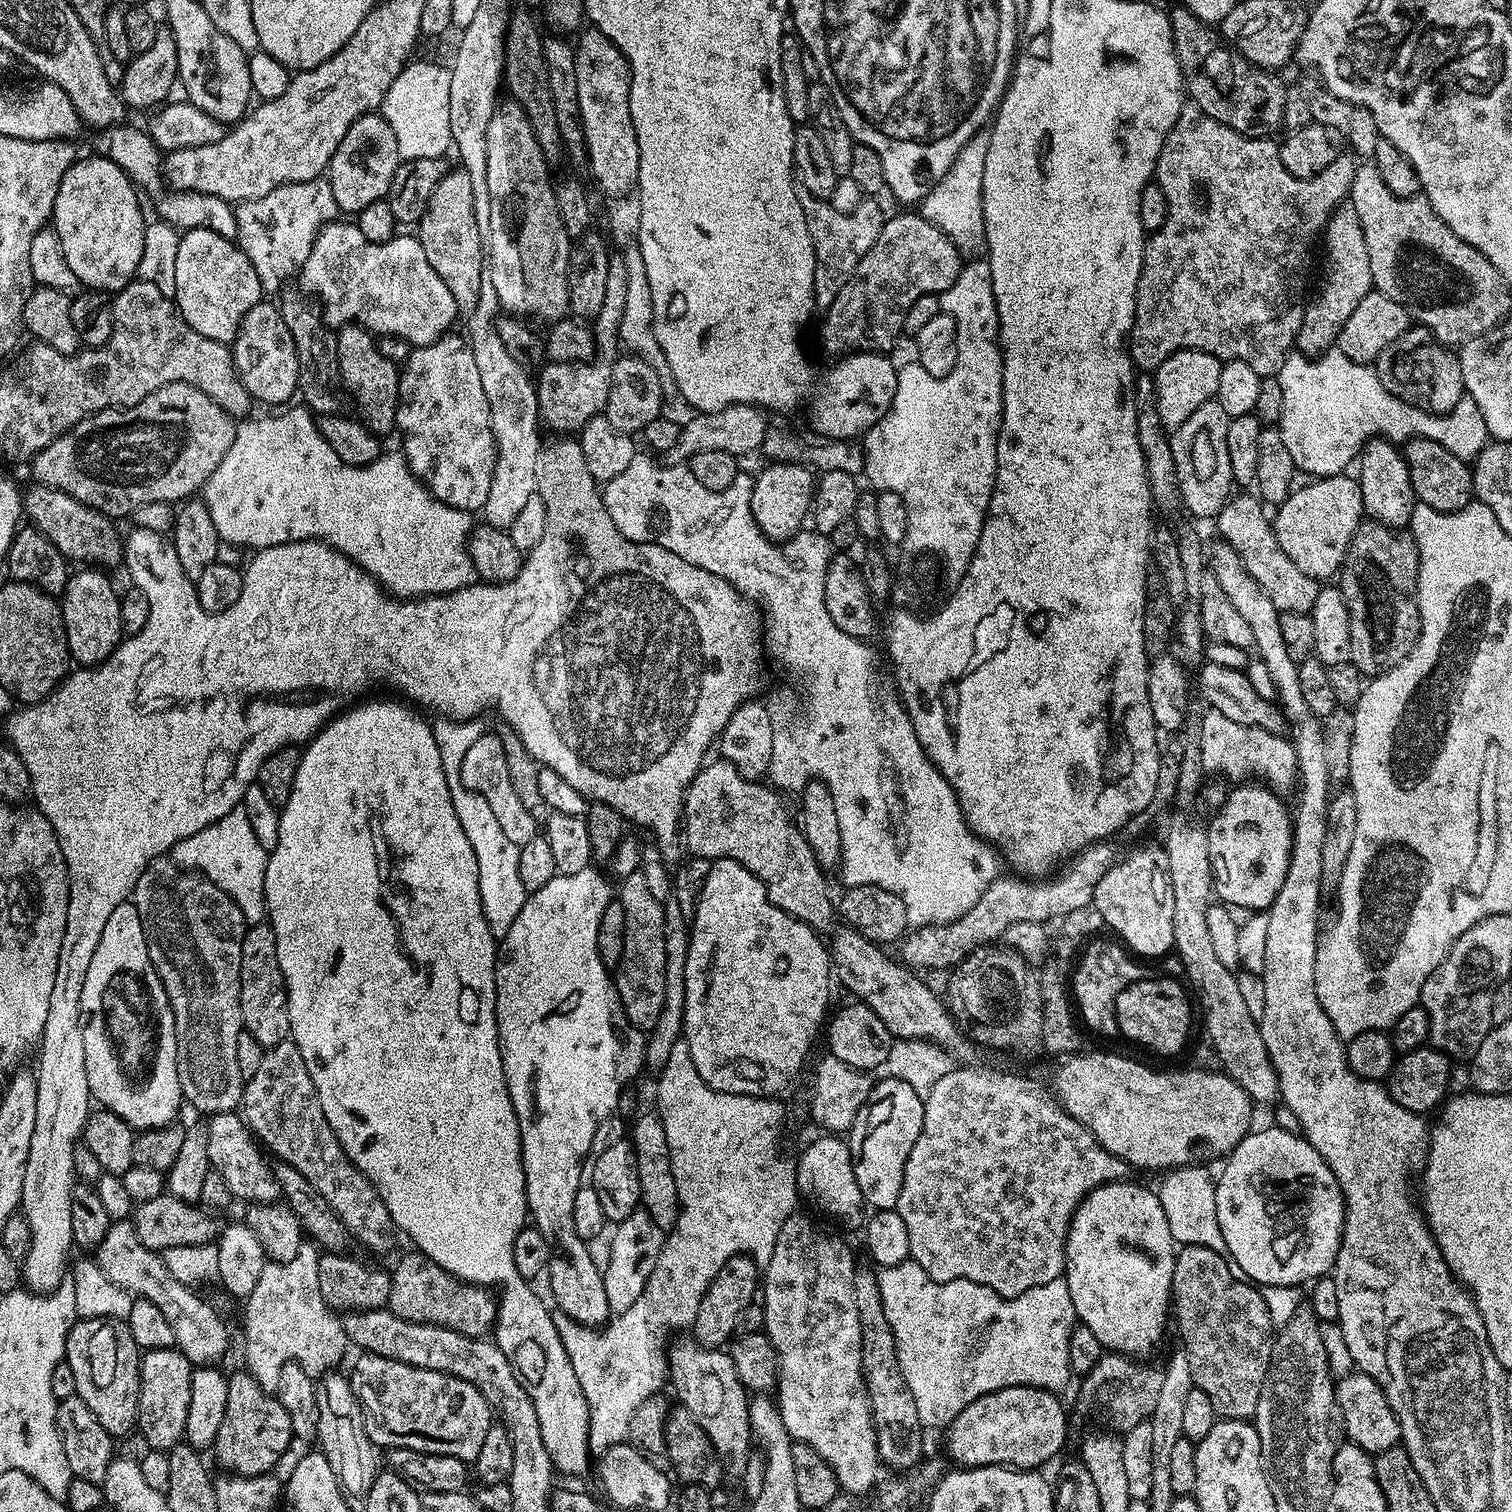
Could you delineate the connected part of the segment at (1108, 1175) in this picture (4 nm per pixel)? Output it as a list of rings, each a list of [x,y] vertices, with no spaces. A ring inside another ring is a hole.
[[[953,1067],[950,1074],[945,1074],[934,1085],[934,1090],[924,1097],[924,1121],[922,1134],[918,1134],[918,1142],[914,1142],[914,1150],[910,1150],[910,1158],[906,1158],[906,1174],[902,1178],[902,1194],[898,1194],[895,1211],[906,1222],[906,1234],[910,1234],[910,1259],[934,1282],[954,1282],[969,1280],[978,1282],[990,1290],[994,1290],[1006,1300],[1013,1300],[1018,1294],[1026,1294],[1026,1290],[1034,1290],[1034,1286],[1046,1286],[1046,1282],[1054,1282],[1064,1275],[1064,1247],[1068,1241],[1068,1228],[1072,1224],[1072,1216],[1085,1198],[1101,1184],[1114,1184],[1125,1179],[1130,1166],[1125,1160],[1119,1160],[1110,1154],[1094,1138],[1092,1131],[1082,1122],[1078,1122],[1065,1110],[1060,1101],[1047,1087],[1035,1084],[1012,1072],[995,1072],[992,1068],[960,1068]]]

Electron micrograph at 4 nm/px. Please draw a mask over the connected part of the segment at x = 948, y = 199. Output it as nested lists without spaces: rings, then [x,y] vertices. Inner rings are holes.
[[[977,132],[974,138],[970,138],[970,142],[966,142],[966,146],[962,146],[958,158],[954,158],[954,166],[950,166],[948,173],[928,191],[928,195],[918,205],[919,215],[925,216],[934,226],[938,226],[938,230],[942,230],[942,234],[946,234],[950,242],[954,242],[964,258],[980,258],[986,252],[982,174],[986,170],[986,150],[989,146],[988,132]]]

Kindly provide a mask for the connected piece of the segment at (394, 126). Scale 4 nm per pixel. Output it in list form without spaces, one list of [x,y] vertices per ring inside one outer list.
[[[409,62],[404,65],[398,78],[394,78],[390,90],[386,90],[382,115],[386,122],[390,122],[390,130],[394,130],[401,161],[444,158],[449,155],[450,76],[445,65]]]

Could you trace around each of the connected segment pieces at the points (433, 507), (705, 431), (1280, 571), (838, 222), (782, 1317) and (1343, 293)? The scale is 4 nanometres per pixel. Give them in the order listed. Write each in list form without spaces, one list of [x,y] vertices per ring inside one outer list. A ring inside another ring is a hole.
[[[289,407],[287,410],[277,411],[280,412],[277,416],[264,416],[261,420],[248,418],[237,427],[234,442],[230,442],[230,450],[226,450],[226,458],[222,458],[222,462],[218,462],[218,468],[214,470],[214,474],[210,474],[208,483],[202,489],[202,499],[210,510],[210,518],[214,518],[214,526],[218,530],[221,541],[225,545],[237,544],[240,548],[259,550],[270,546],[278,546],[279,544],[298,542],[299,540],[323,540],[325,544],[336,548],[344,556],[352,559],[389,596],[397,598],[443,596],[446,592],[456,592],[460,588],[473,583],[474,571],[471,554],[468,552],[468,539],[474,528],[473,517],[454,506],[446,506],[442,501],[435,500],[432,497],[432,493],[421,484],[420,479],[408,468],[408,460],[404,457],[403,451],[381,451],[380,456],[368,465],[347,465],[346,462],[342,462],[338,454],[326,442],[326,438],[319,432],[317,417],[307,407],[299,407]]]
[[[731,404],[717,412],[696,412],[688,421],[680,424],[678,442],[663,453],[662,460],[668,466],[680,466],[692,459],[694,454],[707,454],[709,450],[722,450],[737,458],[759,453],[764,435],[770,429],[765,409],[754,404]]]
[[[1233,495],[1228,505],[1214,518],[1214,524],[1220,531],[1219,539],[1237,552],[1242,566],[1280,612],[1311,613],[1314,598],[1318,598],[1322,587],[1321,581],[1315,580],[1310,574],[1302,574],[1302,570],[1298,570],[1298,566],[1286,558],[1286,550],[1278,546],[1276,529],[1269,513],[1268,516],[1264,513],[1266,508],[1259,495],[1240,495],[1244,496]]]
[[[798,182],[794,186],[794,194],[798,202],[802,205],[802,214],[806,214],[806,226],[810,230],[810,238],[814,246],[814,298],[816,299],[816,308],[826,310],[834,298],[838,298],[838,290],[846,286],[848,279],[854,274],[865,254],[874,246],[878,234],[882,230],[886,219],[886,212],[876,205],[877,201],[872,198],[866,198],[854,210],[854,214],[838,214],[834,206],[827,200],[819,200],[806,190]]]
[[[793,1214],[782,1222],[782,1230],[778,1230],[778,1242],[774,1242],[774,1254],[770,1254],[768,1267],[762,1272],[762,1305],[764,1308],[764,1327],[763,1331],[770,1338],[770,1342],[776,1351],[776,1366],[778,1369],[778,1403],[782,1422],[786,1422],[786,1430],[790,1433],[793,1441],[797,1444],[805,1444],[818,1454],[834,1470],[838,1478],[841,1489],[848,1494],[857,1494],[856,1492],[871,1493],[875,1489],[878,1477],[881,1475],[882,1461],[878,1454],[878,1442],[874,1434],[874,1422],[872,1421],[872,1411],[870,1410],[870,1398],[866,1390],[864,1381],[864,1370],[862,1368],[862,1322],[858,1322],[858,1306],[854,1306],[854,1278],[858,1271],[858,1263],[852,1257],[852,1252],[848,1249],[848,1244],[844,1240],[839,1240],[836,1236],[831,1236],[828,1232],[823,1232],[814,1221],[808,1216]]]
[[[1351,202],[1339,204],[1332,212],[1328,224],[1322,233],[1322,248],[1324,244],[1324,277],[1320,280],[1320,289],[1316,297],[1309,299],[1304,306],[1302,326],[1296,335],[1295,347],[1309,358],[1321,356],[1329,348],[1337,343],[1340,331],[1346,324],[1346,320],[1357,309],[1362,298],[1366,298],[1374,289],[1372,287],[1372,275],[1370,274],[1370,253],[1366,250],[1366,237],[1362,235],[1362,222],[1358,222],[1358,214]]]

